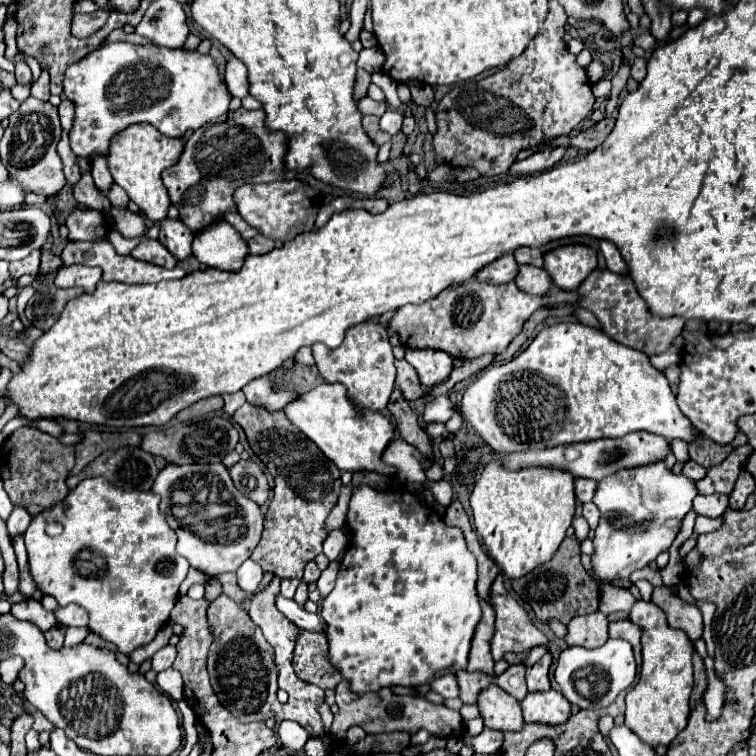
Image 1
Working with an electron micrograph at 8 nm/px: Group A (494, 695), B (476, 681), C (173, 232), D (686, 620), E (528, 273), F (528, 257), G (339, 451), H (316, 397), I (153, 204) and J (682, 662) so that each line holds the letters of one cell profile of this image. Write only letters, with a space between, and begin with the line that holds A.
A
B
C
D
E
F
G H
I
J

